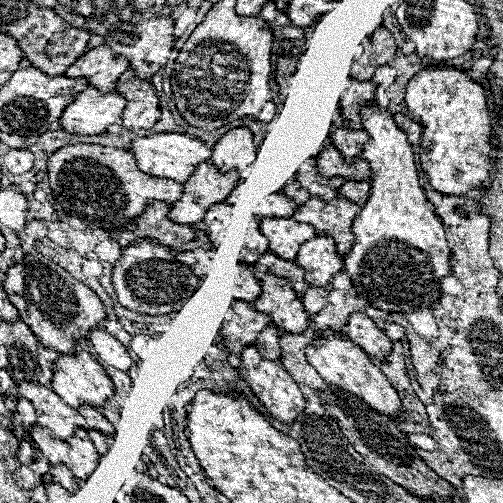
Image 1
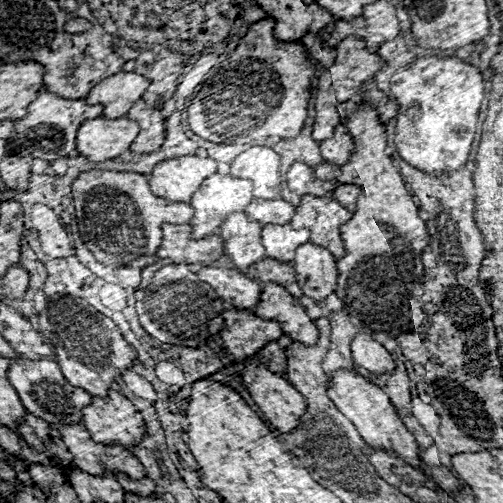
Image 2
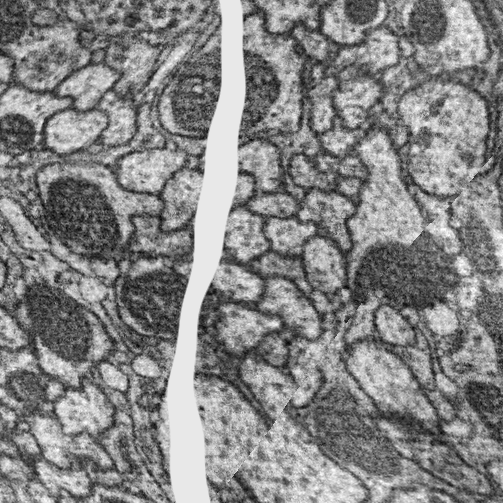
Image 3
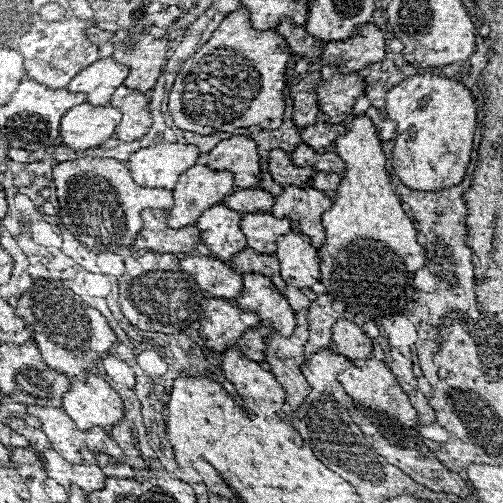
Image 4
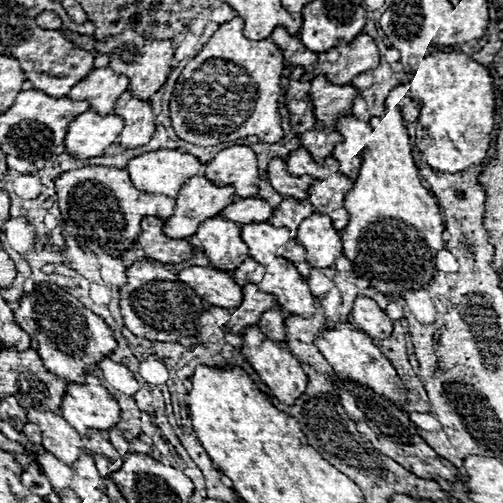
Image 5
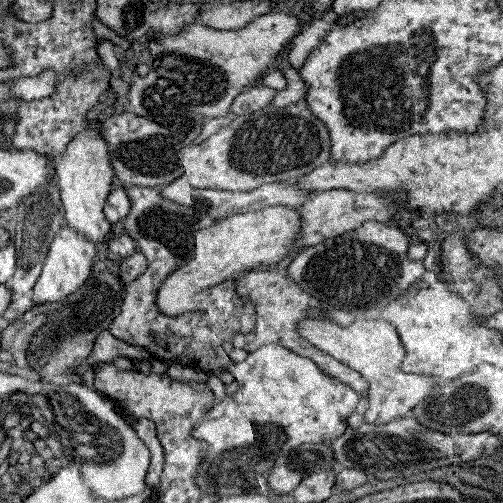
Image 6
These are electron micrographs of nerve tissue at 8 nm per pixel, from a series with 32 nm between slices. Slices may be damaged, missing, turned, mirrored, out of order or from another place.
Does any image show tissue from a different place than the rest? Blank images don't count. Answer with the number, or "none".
6

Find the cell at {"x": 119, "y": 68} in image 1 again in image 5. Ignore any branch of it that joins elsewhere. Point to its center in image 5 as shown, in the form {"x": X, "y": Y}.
{"x": 102, "y": 89}

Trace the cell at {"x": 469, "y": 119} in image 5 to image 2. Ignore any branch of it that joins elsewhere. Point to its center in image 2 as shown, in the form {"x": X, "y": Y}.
{"x": 439, "y": 97}

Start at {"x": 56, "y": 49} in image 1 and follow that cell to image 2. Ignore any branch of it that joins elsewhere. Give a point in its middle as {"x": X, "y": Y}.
{"x": 22, "y": 26}

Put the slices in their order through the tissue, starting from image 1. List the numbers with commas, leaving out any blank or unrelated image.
1, 5, 4, 3, 2

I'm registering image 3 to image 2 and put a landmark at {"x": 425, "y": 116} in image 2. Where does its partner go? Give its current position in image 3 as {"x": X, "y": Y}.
{"x": 435, "y": 143}

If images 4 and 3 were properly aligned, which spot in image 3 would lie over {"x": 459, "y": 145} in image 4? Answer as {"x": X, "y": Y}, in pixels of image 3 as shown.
{"x": 472, "y": 150}

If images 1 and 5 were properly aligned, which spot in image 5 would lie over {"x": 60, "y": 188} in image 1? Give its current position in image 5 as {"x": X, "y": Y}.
{"x": 69, "y": 214}

